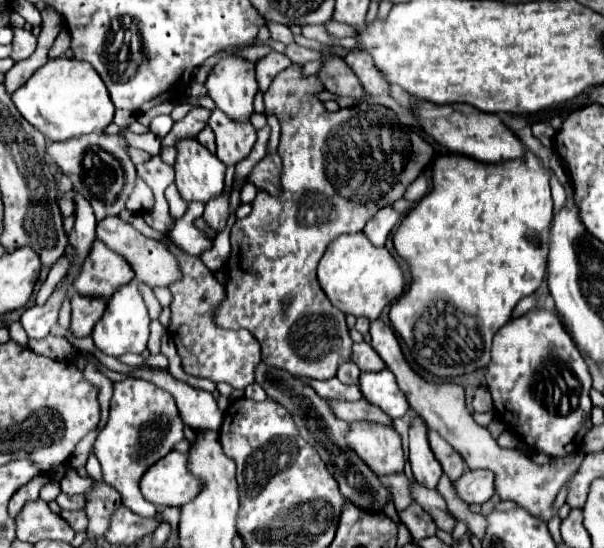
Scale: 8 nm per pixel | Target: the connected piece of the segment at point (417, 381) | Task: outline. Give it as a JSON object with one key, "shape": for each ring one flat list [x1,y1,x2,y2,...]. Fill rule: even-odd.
{"shape":[[375,320,371,322,371,346,375,348,375,352,379,352,379,356,383,358,383,362,387,364,387,368,395,374,399,388,403,390,403,394,407,396,409,406,427,422,429,428,433,428,439,436,443,436,465,460,469,470,489,470,495,474,495,492,499,494,501,500,513,500,517,506,525,508,529,514,549,522,555,514,555,510,551,508,557,492,563,488,563,484,569,480,569,476,573,476,585,454,583,452,569,452,561,458,551,458,545,466,537,466,535,462,529,460,529,456,525,456,519,450,505,450,497,444,497,440,491,438,491,434,487,432,485,426,479,426,473,416,467,412,465,408,465,392,459,384,455,382,427,382,423,380,405,360,399,340,393,332,391,326,387,326,383,320]]}

